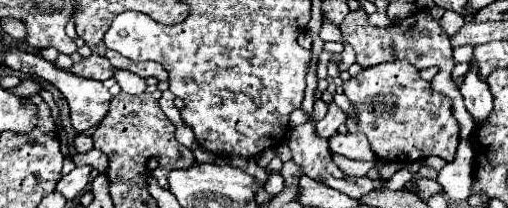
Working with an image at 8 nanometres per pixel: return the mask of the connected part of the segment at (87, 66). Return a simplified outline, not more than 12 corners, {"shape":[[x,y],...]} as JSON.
{"shape":[[89,55],[71,73],[105,81],[113,77],[107,57]]}

